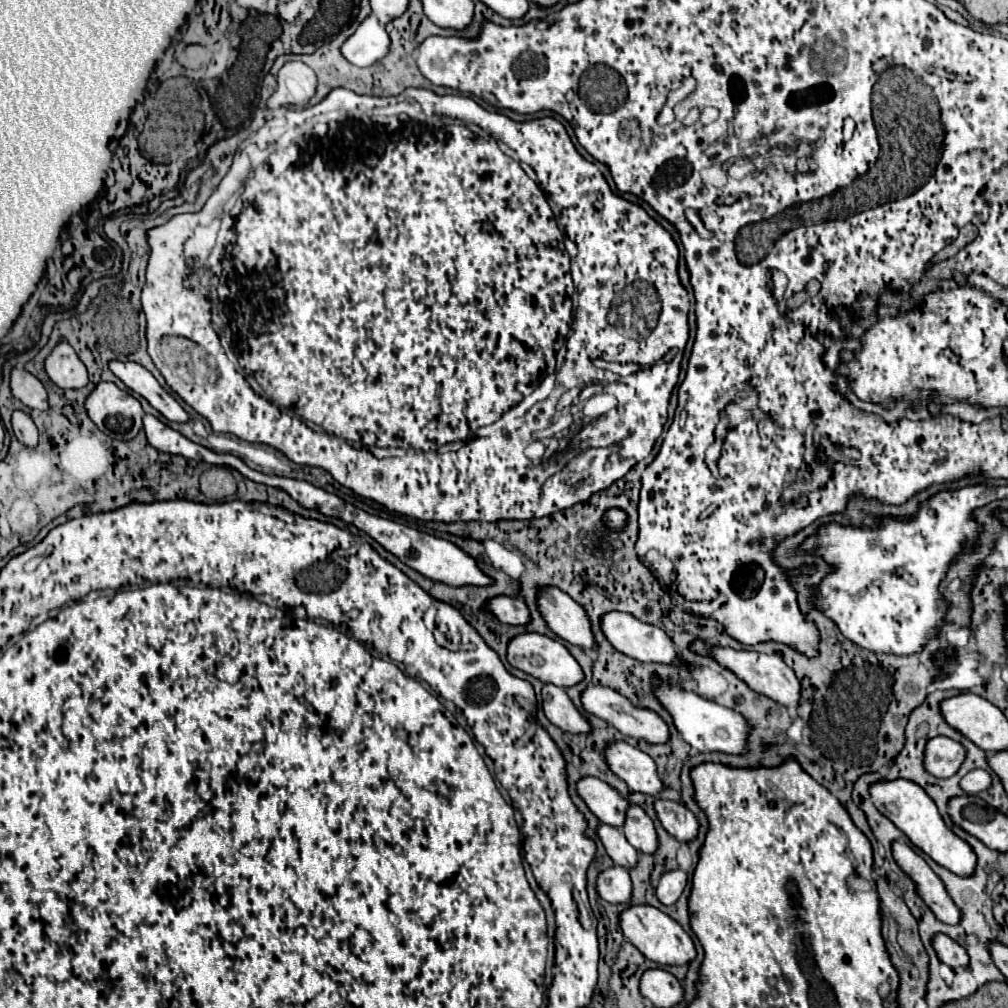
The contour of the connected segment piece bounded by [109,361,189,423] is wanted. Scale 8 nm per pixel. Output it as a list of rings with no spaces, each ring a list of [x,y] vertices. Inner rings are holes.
[[[111,361],[109,369],[135,393],[145,397],[151,407],[155,407],[167,421],[183,423],[189,421],[185,409],[159,385],[159,381],[139,363],[133,361]]]

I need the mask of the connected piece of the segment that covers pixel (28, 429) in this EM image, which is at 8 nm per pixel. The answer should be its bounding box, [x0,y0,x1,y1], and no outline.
[11,411,37,447]

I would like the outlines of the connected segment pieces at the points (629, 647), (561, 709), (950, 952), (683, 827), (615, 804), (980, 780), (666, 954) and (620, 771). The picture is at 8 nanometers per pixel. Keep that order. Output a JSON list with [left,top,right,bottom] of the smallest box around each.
[[601,611,677,663],[541,683,591,733],[933,933,969,969],[653,799,699,841],[577,777,629,827],[961,769,991,795],[619,905,695,965],[603,741,663,795]]

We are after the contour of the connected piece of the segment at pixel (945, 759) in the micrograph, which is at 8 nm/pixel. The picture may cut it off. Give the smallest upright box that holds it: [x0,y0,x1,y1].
[923,737,965,777]

